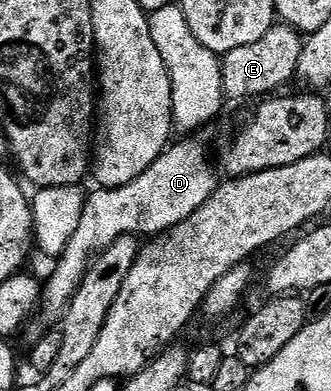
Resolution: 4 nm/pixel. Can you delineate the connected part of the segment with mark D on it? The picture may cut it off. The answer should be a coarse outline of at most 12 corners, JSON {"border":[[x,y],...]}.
{"border":[[193,140],[135,182],[94,187],[44,281],[39,320],[64,317],[91,261],[123,235],[179,226],[219,176]]}

